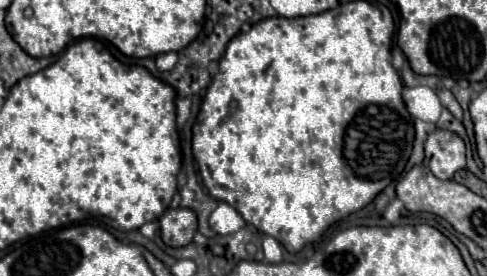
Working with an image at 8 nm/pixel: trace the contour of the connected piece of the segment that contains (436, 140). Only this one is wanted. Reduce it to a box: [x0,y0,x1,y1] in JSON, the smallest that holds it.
[426,129,466,179]

